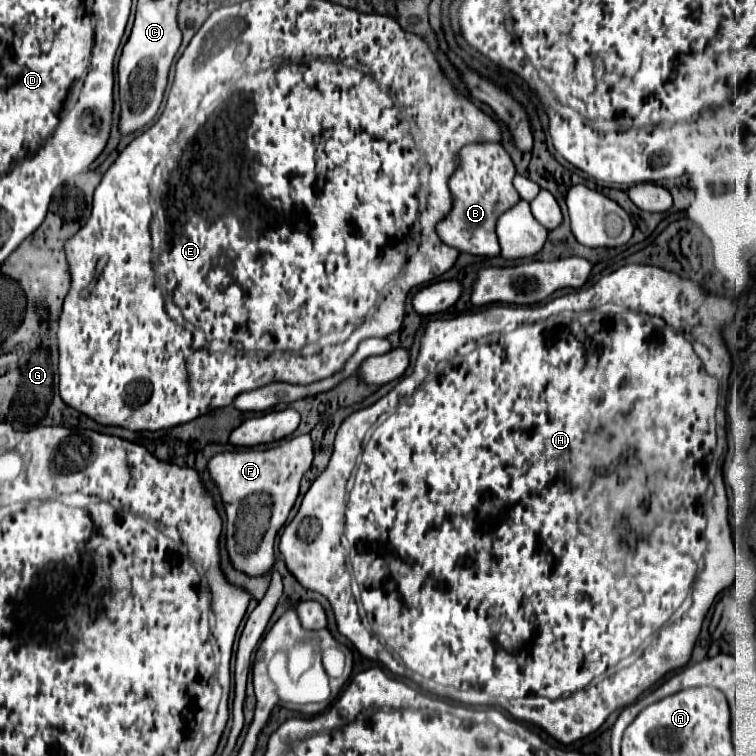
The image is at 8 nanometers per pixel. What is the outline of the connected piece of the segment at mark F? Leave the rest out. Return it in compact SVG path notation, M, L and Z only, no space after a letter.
M298 435L284 439L280 447L274 449L242 449L242 451L228 451L218 453L212 457L212 479L220 489L224 499L224 509L228 515L228 553L236 569L244 571L246 575L264 575L274 565L274 539L280 527L286 523L292 505L296 503L300 481L304 473L310 469L314 459L312 439L310 435Z

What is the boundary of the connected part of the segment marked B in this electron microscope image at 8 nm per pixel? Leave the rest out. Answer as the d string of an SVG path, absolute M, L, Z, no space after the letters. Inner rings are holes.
M476 143L466 145L458 155L458 171L450 179L450 191L454 195L454 209L450 215L438 223L436 231L440 239L464 253L496 257L500 255L500 245L496 237L498 217L518 203L520 195L512 181L516 177L516 167L510 155L498 143Z

